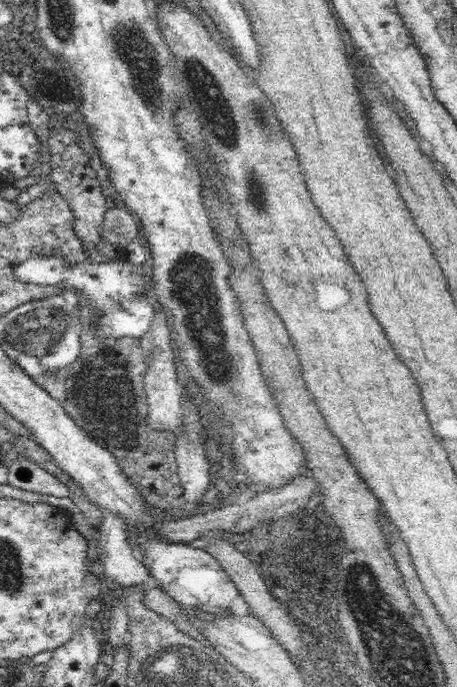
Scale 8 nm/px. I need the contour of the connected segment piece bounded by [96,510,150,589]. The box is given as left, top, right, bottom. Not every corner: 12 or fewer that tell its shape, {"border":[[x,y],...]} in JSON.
{"border":[[105,510],[96,536],[98,571],[120,585],[143,586],[148,567],[132,553],[127,525]]}

